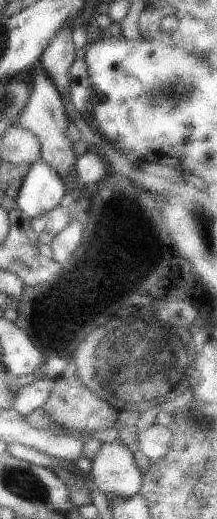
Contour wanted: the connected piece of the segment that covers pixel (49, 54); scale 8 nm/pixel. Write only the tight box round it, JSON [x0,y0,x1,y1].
[39,25,77,95]

